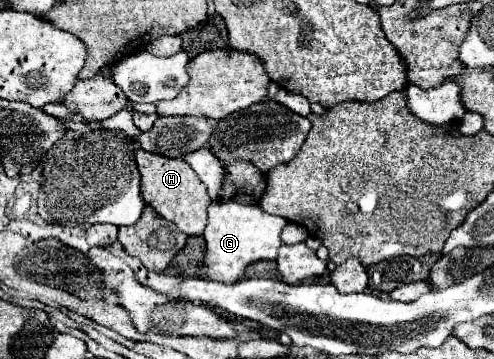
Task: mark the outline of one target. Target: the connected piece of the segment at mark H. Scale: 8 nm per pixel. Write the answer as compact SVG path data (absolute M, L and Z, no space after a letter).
M135 149L135 161L141 173L141 193L143 199L157 215L175 223L185 235L203 235L207 223L207 207L211 203L207 187L199 181L195 171L183 159L169 159L157 153Z

